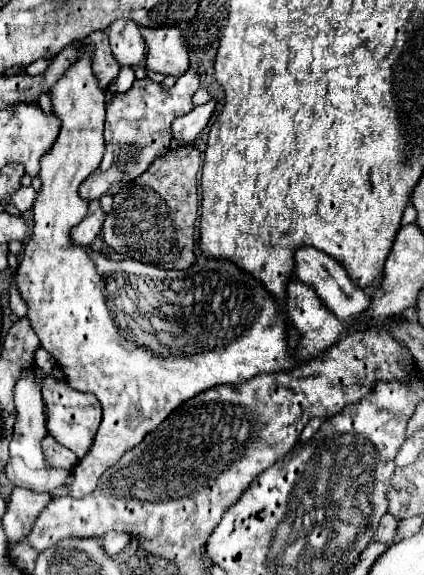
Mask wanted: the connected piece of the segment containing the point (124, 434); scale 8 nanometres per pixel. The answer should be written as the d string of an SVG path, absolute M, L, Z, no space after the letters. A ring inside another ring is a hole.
M84 46L80 50L80 56L70 64L70 68L64 72L64 76L52 86L50 90L50 98L52 98L52 106L54 106L54 112L58 114L58 118L62 120L62 126L60 126L60 134L56 138L56 142L52 144L50 152L46 152L46 156L40 158L40 180L42 180L42 188L38 190L38 196L34 200L34 206L32 206L32 212L34 212L34 228L32 228L32 234L26 242L26 248L24 248L24 256L20 258L20 266L18 266L18 272L16 272L16 288L22 296L22 300L26 302L26 318L30 320L36 336L40 338L40 344L44 350L48 350L56 362L60 364L68 384L80 392L92 392L96 394L98 402L102 404L102 410L104 410L104 418L102 418L102 424L100 424L100 430L98 430L98 436L88 452L88 456L84 456L80 460L78 466L74 466L74 482L70 486L70 496L74 498L82 498L86 494L90 494L94 488L96 488L96 482L98 478L102 476L102 472L106 468L110 468L112 464L116 464L124 452L132 450L136 444L142 442L142 438L148 434L148 432L154 432L166 418L172 410L176 410L182 402L198 396L200 392L208 390L208 388L214 388L214 386L220 386L220 384L230 384L230 386L238 386L238 384L244 384L246 380L254 378L256 374L260 372L284 372L284 370L292 370L308 360L312 360L314 356L318 356L320 352L328 350L332 344L336 344L348 330L356 328L358 324L354 322L348 322L346 320L340 320L336 318L326 306L324 302L320 300L320 296L316 294L316 290L300 280L290 280L288 286L286 286L286 304L284 304L284 312L278 310L278 302L274 300L274 296L264 288L264 284L260 284L254 276L250 276L248 272L244 272L242 268L238 268L234 262L230 260L214 260L214 258L204 258L200 256L198 262L194 266L190 266L188 270L162 270L162 268L152 268L148 264L142 264L142 262L134 262L134 260L122 260L122 262L112 262L108 260L106 256L94 252L92 248L78 248L76 244L70 244L70 228L74 228L82 216L86 216L86 208L88 208L88 202L82 200L78 196L78 184L82 184L82 180L86 180L86 176L90 176L90 172L94 172L94 168L98 168L100 160L102 160L102 152L104 152L104 116L106 116L106 110L104 110L104 88L100 88L98 84L98 78L94 76L92 72L92 54L94 54L94 48L92 46ZM288 324L292 324L292 328L298 332L298 342L296 346L290 350L290 346L286 344L288 342Z

